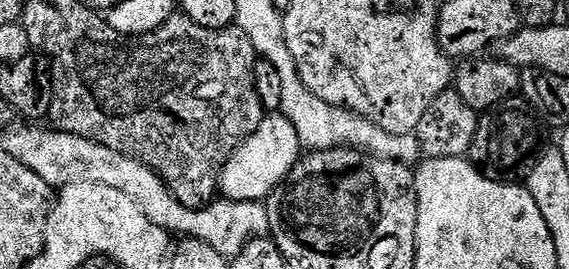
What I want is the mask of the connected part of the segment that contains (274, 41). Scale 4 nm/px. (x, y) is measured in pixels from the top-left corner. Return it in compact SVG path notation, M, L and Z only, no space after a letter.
M284 18L264 19L264 23L242 23L237 30L243 32L251 41L252 48L257 56L264 58L274 67L281 76L282 101L281 114L287 116L296 129L301 146L307 150L325 151L326 148L353 146L360 150L371 151L384 158L398 160L408 166L417 166L424 157L421 143L413 132L407 134L392 134L382 129L375 120L365 115L360 115L348 108L336 107L314 93L310 93L298 73L297 63L290 54L286 45Z

